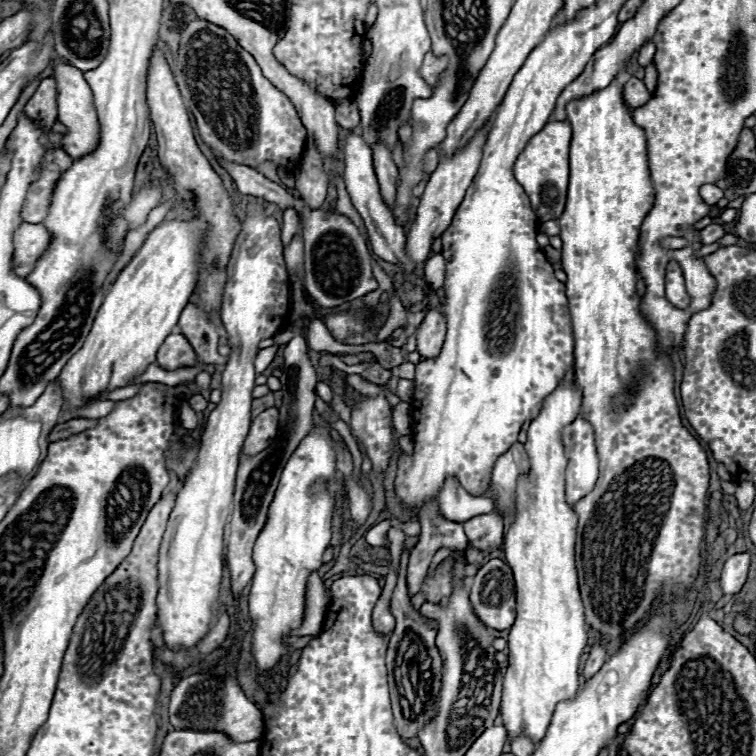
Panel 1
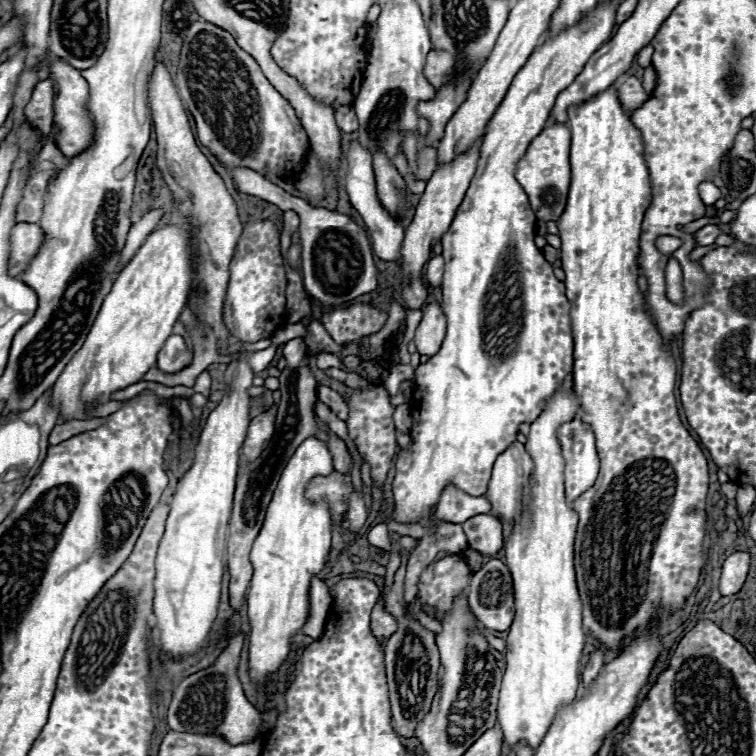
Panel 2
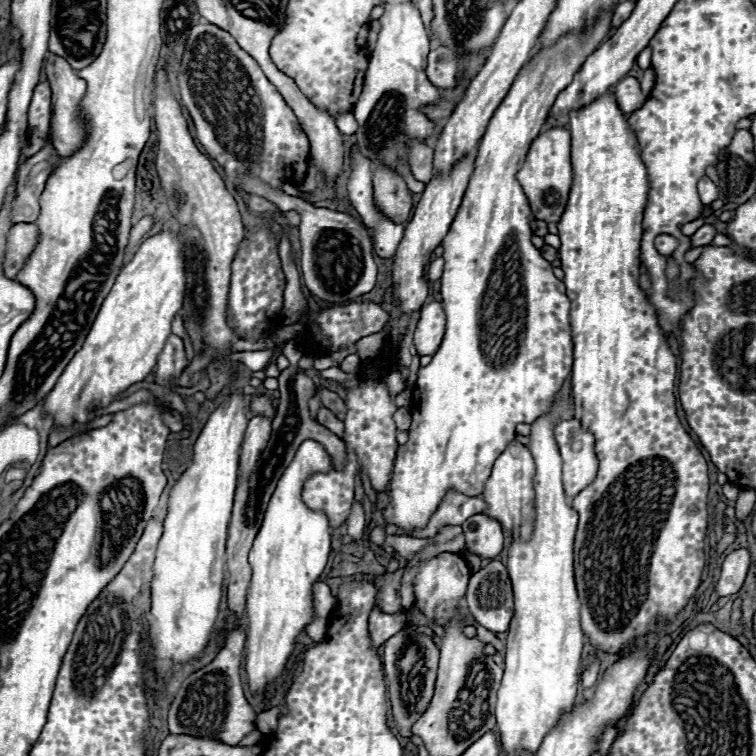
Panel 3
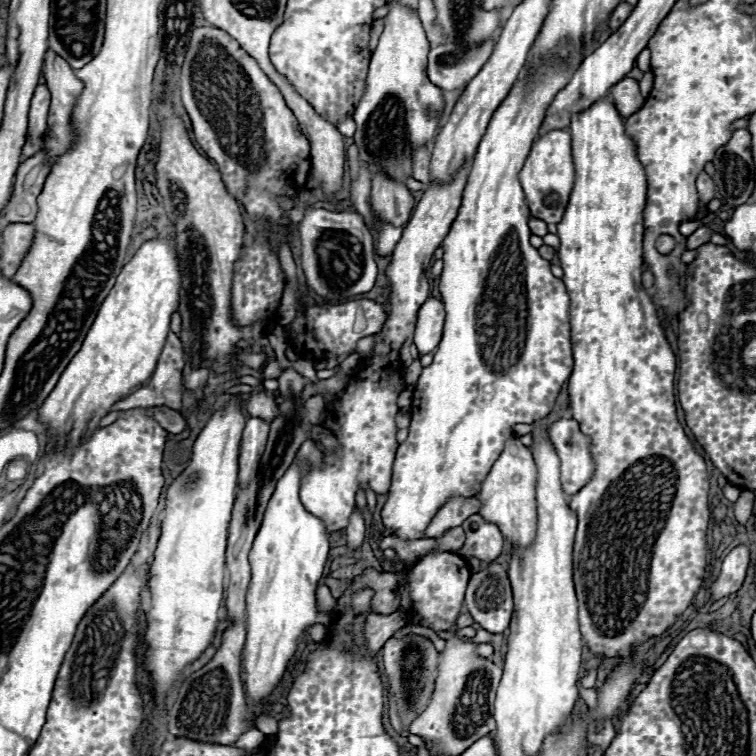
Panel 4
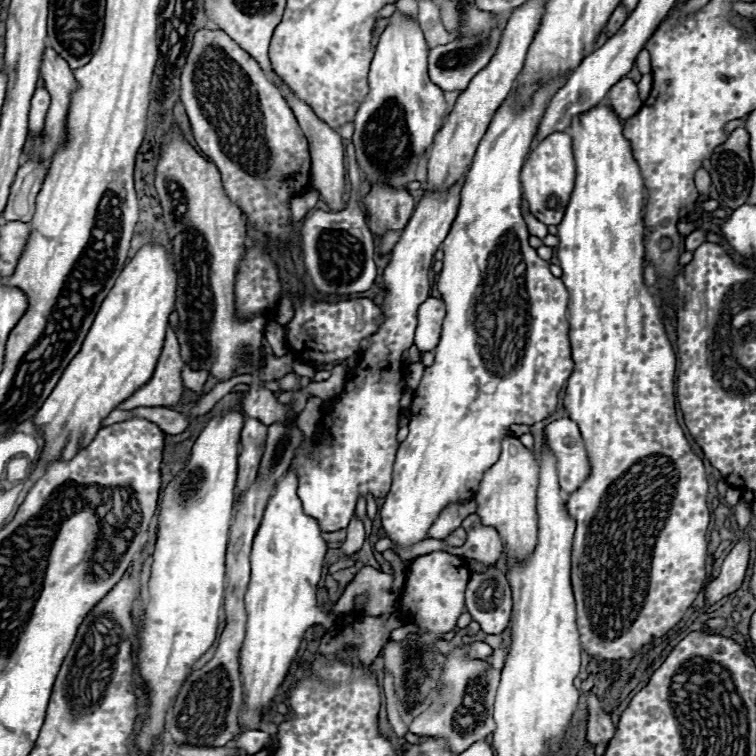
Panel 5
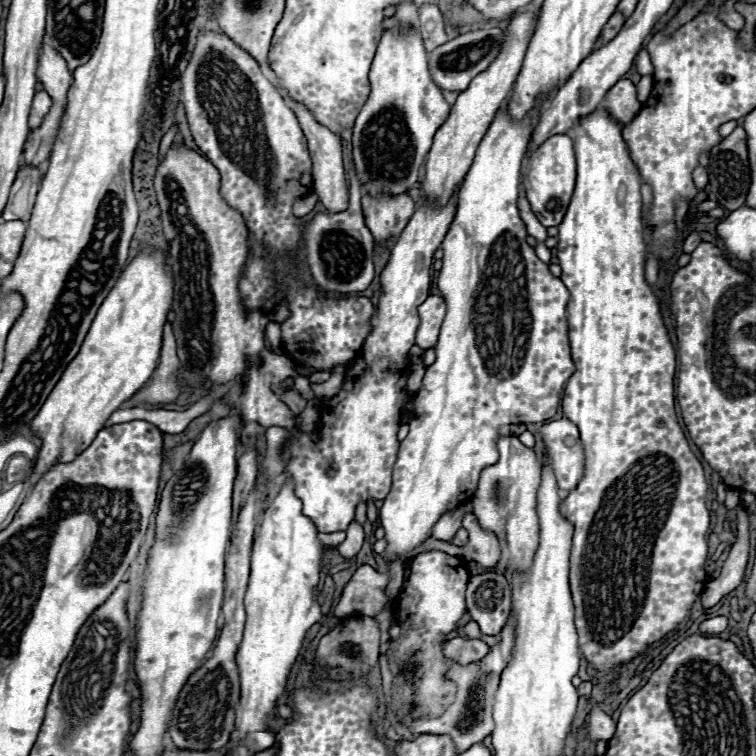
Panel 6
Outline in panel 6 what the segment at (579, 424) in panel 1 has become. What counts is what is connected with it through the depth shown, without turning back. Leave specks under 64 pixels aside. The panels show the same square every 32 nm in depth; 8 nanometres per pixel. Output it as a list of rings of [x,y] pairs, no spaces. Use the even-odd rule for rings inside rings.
[[[562,418],[544,424],[540,428],[540,436],[544,440],[548,458],[552,460],[558,488],[570,492],[584,474],[584,448],[578,436],[578,428]]]

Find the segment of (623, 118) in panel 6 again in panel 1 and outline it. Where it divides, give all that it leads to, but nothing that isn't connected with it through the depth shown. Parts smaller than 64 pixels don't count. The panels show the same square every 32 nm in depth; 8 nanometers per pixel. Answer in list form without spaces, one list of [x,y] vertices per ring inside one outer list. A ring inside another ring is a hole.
[[[630,78],[624,86],[622,86],[622,98],[626,102],[628,108],[640,108],[640,104],[646,104],[652,94],[646,90],[644,82],[638,78]]]

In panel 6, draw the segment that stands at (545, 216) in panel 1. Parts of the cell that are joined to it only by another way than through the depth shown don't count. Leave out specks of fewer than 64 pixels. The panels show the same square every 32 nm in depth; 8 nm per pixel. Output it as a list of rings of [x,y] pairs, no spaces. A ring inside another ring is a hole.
[[[566,134],[550,136],[532,156],[528,162],[528,168],[524,170],[524,188],[526,196],[530,200],[530,206],[538,220],[544,226],[558,226],[564,218],[564,212],[570,204],[572,192],[576,182],[576,158],[574,158],[574,146],[572,140]]]

